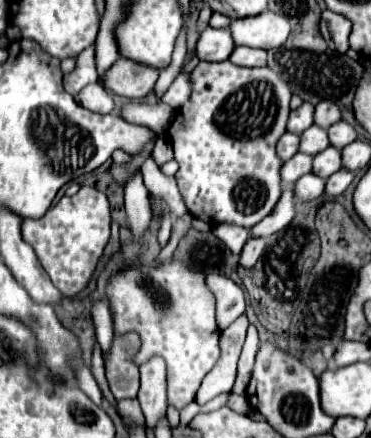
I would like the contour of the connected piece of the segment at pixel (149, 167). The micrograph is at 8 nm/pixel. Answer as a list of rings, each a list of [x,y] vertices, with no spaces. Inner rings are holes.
[[[147,157],[147,161],[143,163],[141,173],[143,173],[143,181],[145,181],[145,187],[149,189],[149,193],[159,197],[161,201],[165,201],[171,215],[179,217],[179,215],[187,213],[187,207],[185,207],[185,201],[177,189],[175,177],[165,177],[161,173],[161,169],[153,163],[151,157]]]

